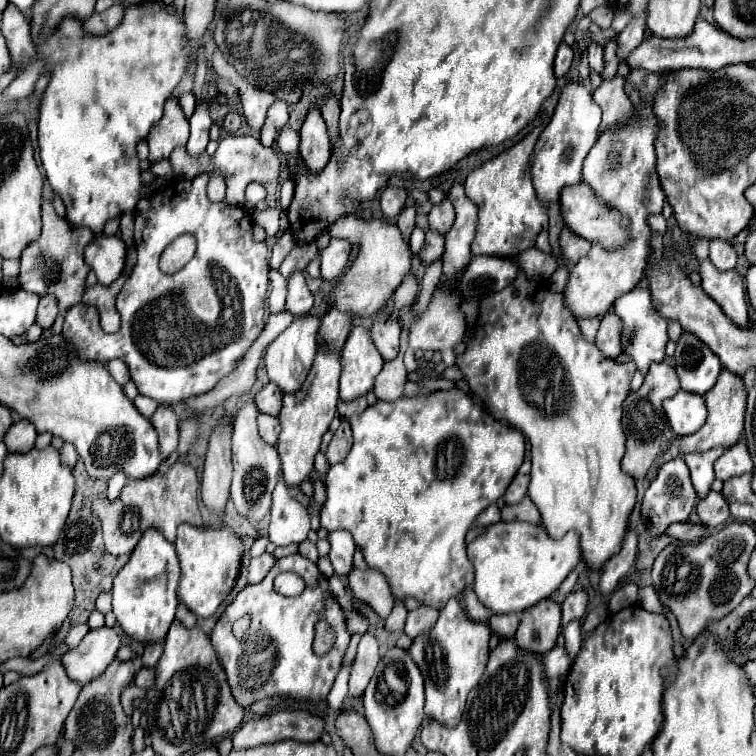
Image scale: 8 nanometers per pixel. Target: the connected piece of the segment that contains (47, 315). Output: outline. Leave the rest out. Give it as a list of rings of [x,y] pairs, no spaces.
[[[43,296],[39,302],[39,308],[37,308],[37,320],[35,322],[41,328],[51,328],[57,314],[59,314],[59,310],[57,310],[55,296]]]

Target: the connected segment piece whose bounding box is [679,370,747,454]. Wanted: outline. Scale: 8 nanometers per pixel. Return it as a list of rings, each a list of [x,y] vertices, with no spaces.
[[[723,370],[723,372],[719,374],[717,384],[705,394],[705,404],[707,404],[707,410],[709,410],[707,422],[705,422],[697,432],[693,432],[691,436],[681,436],[681,438],[679,438],[679,450],[681,450],[681,454],[707,452],[707,450],[719,448],[719,446],[721,446],[721,448],[733,446],[733,444],[741,438],[741,434],[743,434],[745,398],[747,398],[747,392],[745,392],[743,380],[737,378],[733,372]]]

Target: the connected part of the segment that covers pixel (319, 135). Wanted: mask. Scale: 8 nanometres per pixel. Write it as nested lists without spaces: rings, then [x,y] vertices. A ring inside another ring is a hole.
[[[317,106],[309,108],[305,122],[299,130],[301,136],[301,156],[307,164],[309,170],[321,172],[323,166],[331,158],[331,146],[329,146],[329,134],[327,134],[327,124],[321,116],[321,110]]]

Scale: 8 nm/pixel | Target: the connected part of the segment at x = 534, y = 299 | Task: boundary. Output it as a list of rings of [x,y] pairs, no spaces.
[[[523,272],[517,274],[517,278],[507,288],[496,292],[495,295],[484,297],[480,302],[478,310],[478,318],[475,325],[475,333],[469,344],[466,345],[466,351],[459,360],[457,366],[463,370],[465,380],[469,382],[471,390],[487,402],[489,412],[493,414],[493,418],[503,420],[511,426],[515,426],[517,430],[521,430],[525,434],[525,438],[531,444],[531,484],[529,484],[529,498],[535,502],[535,506],[541,512],[543,518],[543,526],[547,528],[547,532],[553,538],[563,538],[569,530],[579,534],[579,542],[581,542],[581,554],[583,554],[583,562],[597,570],[603,568],[603,564],[615,556],[615,552],[619,552],[621,544],[623,544],[623,532],[627,532],[629,528],[629,516],[635,508],[635,500],[637,500],[637,486],[635,486],[635,478],[627,476],[621,470],[621,458],[625,454],[625,432],[621,426],[621,418],[623,418],[623,402],[627,398],[627,394],[631,392],[629,384],[631,384],[631,376],[635,374],[635,366],[631,362],[615,362],[613,358],[603,356],[603,352],[599,352],[599,348],[595,348],[595,344],[587,342],[583,338],[583,334],[579,332],[579,324],[573,318],[573,314],[565,308],[563,304],[563,294],[553,294],[549,290],[545,290],[545,284],[539,280],[529,280]]]

